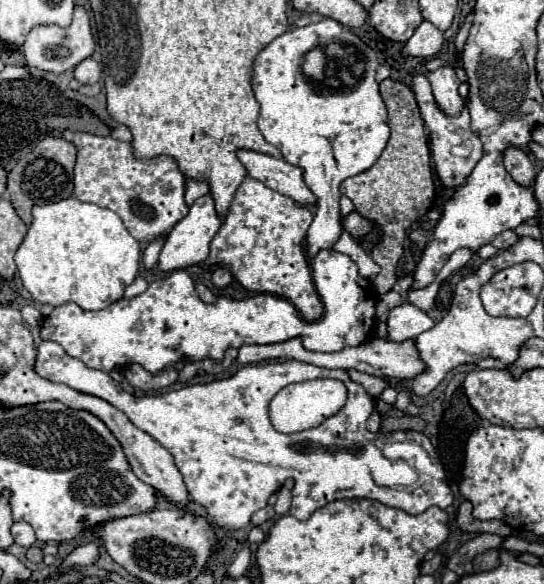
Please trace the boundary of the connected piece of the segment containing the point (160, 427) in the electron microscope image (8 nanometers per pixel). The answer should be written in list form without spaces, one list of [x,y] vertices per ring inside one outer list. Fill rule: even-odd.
[[[42,342],[42,344],[40,344],[40,346],[38,346],[38,354],[36,354],[36,362],[34,362],[34,372],[36,372],[36,374],[38,374],[38,376],[42,376],[42,378],[46,378],[46,380],[50,380],[50,382],[58,382],[58,384],[66,384],[66,386],[70,386],[70,388],[72,388],[72,390],[78,390],[78,392],[82,392],[82,394],[92,394],[92,396],[98,396],[98,398],[102,398],[102,400],[106,400],[106,402],[110,402],[110,404],[112,404],[112,406],[116,406],[116,408],[118,408],[118,410],[120,410],[120,412],[124,412],[124,414],[126,414],[126,416],[128,416],[128,420],[130,420],[130,422],[132,422],[132,424],[134,424],[134,426],[138,426],[138,428],[140,428],[140,430],[144,430],[144,432],[148,432],[148,434],[150,434],[150,436],[152,436],[152,438],[154,438],[154,440],[158,440],[158,442],[160,442],[160,444],[162,444],[162,446],[164,446],[164,448],[166,448],[166,450],[168,450],[168,452],[170,452],[170,454],[172,454],[172,456],[174,456],[174,462],[176,462],[176,466],[178,466],[178,470],[180,470],[180,474],[182,474],[182,476],[184,476],[184,482],[186,482],[186,488],[188,488],[188,492],[190,492],[190,500],[192,500],[192,502],[198,502],[198,504],[202,504],[202,506],[204,506],[204,508],[206,508],[206,510],[208,510],[208,516],[210,516],[210,518],[212,518],[212,522],[214,522],[214,524],[216,524],[216,526],[220,526],[220,528],[222,528],[222,530],[240,530],[240,528],[244,528],[244,526],[248,526],[248,522],[250,522],[250,516],[252,516],[252,514],[254,514],[254,512],[258,512],[258,510],[260,510],[260,508],[262,508],[262,506],[266,506],[266,502],[268,502],[268,498],[270,498],[270,494],[274,494],[274,492],[276,492],[276,490],[280,490],[280,488],[282,488],[282,484],[284,484],[284,480],[286,480],[286,478],[294,478],[294,482],[296,482],[296,494],[294,494],[294,504],[292,504],[292,512],[294,512],[294,510],[296,510],[296,518],[298,518],[298,520],[306,520],[306,518],[308,518],[308,516],[310,516],[310,514],[314,514],[314,512],[316,512],[316,510],[318,510],[318,508],[322,508],[322,506],[326,506],[326,504],[328,504],[328,502],[332,502],[332,500],[344,500],[344,498],[350,498],[350,500],[352,500],[352,498],[370,498],[370,500],[378,500],[378,502],[382,502],[382,504],[386,504],[386,506],[392,506],[392,508],[400,508],[400,510],[404,510],[404,512],[408,512],[408,514],[422,514],[422,512],[424,512],[424,510],[426,510],[426,508],[430,508],[430,506],[438,506],[438,508],[442,508],[442,510],[444,510],[444,508],[448,508],[448,506],[450,506],[450,504],[452,504],[452,490],[450,490],[450,486],[448,486],[448,482],[446,482],[446,472],[444,472],[444,466],[442,466],[442,462],[440,462],[440,458],[438,458],[438,454],[436,454],[436,450],[434,450],[434,446],[432,446],[432,444],[430,444],[430,440],[428,440],[428,438],[426,438],[426,436],[424,436],[424,434],[420,434],[420,432],[414,432],[414,430],[404,430],[404,431],[403,431],[403,430],[398,430],[398,431],[394,431],[394,432],[391,432],[391,433],[386,433],[386,434],[385,434],[385,436],[378,436],[378,438],[374,438],[374,434],[370,434],[370,432],[368,432],[368,430],[366,430],[366,420],[368,420],[368,416],[370,416],[370,414],[372,414],[372,410],[374,410],[374,404],[376,404],[376,402],[374,402],[374,398],[372,398],[372,396],[370,396],[370,394],[368,394],[368,392],[366,392],[366,390],[364,390],[364,388],[362,388],[362,386],[360,386],[360,384],[354,384],[354,382],[352,382],[352,380],[350,380],[350,378],[348,378],[348,374],[346,374],[346,372],[344,372],[344,370],[326,370],[326,368],[318,368],[318,366],[314,366],[314,364],[306,364],[306,362],[296,362],[296,360],[284,360],[284,362],[270,362],[270,364],[264,364],[264,366],[262,366],[262,364],[260,364],[260,366],[244,366],[244,368],[240,368],[240,370],[238,370],[238,372],[236,372],[236,374],[234,374],[234,376],[230,376],[230,378],[224,378],[224,380],[214,380],[214,382],[210,382],[210,384],[194,384],[194,386],[184,386],[184,388],[178,388],[178,390],[172,390],[172,392],[166,392],[166,394],[152,394],[152,396],[140,396],[140,398],[136,398],[136,396],[132,396],[132,394],[128,394],[128,392],[124,392],[124,390],[122,390],[122,386],[118,386],[118,384],[116,384],[116,382],[114,382],[114,380],[112,380],[112,378],[110,378],[110,374],[106,374],[106,372],[100,372],[100,370],[92,370],[92,368],[88,368],[88,366],[86,366],[86,364],[84,364],[84,362],[80,362],[80,360],[76,360],[76,358],[70,358],[70,356],[68,356],[68,354],[66,354],[66,352],[64,352],[64,348],[62,348],[62,346],[58,346],[58,344],[56,344],[56,342]],[[316,378],[334,378],[334,380],[340,380],[340,382],[344,382],[344,386],[346,386],[346,388],[348,388],[348,404],[344,404],[344,406],[342,406],[342,410],[338,410],[338,414],[334,414],[334,416],[330,416],[330,418],[326,418],[326,420],[324,420],[324,422],[322,422],[322,424],[318,424],[318,426],[314,426],[314,428],[312,428],[312,430],[304,430],[304,432],[296,432],[296,434],[280,434],[280,432],[276,432],[276,430],[274,430],[274,426],[272,426],[272,422],[270,422],[270,416],[268,416],[268,406],[270,406],[270,398],[274,398],[274,396],[276,396],[276,394],[278,394],[278,390],[282,390],[282,388],[284,388],[284,386],[288,386],[288,384],[294,384],[294,382],[306,382],[306,380],[316,380]],[[354,430],[356,430],[356,432],[362,432],[362,434],[364,434],[364,436],[366,436],[366,438],[368,438],[368,440],[364,440],[364,442],[356,442],[356,440],[354,440],[354,438],[352,438],[352,436],[354,436],[354,434],[356,434],[356,432],[354,432]],[[370,440],[372,440],[372,442],[374,442],[374,441],[375,441],[375,440],[378,440],[378,442],[380,442],[380,444],[378,444],[378,448],[380,448],[380,450],[382,450],[382,446],[384,446],[384,454],[382,454],[382,452],[380,452],[380,450],[378,450],[378,448],[376,448],[376,446],[374,446],[374,444],[370,444]],[[350,454],[356,454],[356,460],[358,460],[358,462],[362,462],[362,472],[350,472]],[[396,456],[424,456],[424,474],[428,474],[428,476],[430,476],[430,478],[434,478],[434,480],[428,480],[428,482],[426,482],[426,478],[428,478],[428,476],[422,476],[422,478],[420,478],[420,476],[418,476],[418,472],[416,472],[416,470],[414,470],[414,467],[413,467],[413,462],[410,462],[410,461],[409,461],[409,462],[408,462],[408,461],[406,461],[406,460],[394,460],[394,458],[396,458]]]

